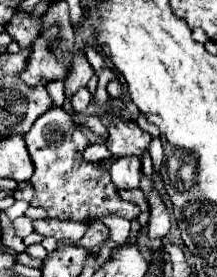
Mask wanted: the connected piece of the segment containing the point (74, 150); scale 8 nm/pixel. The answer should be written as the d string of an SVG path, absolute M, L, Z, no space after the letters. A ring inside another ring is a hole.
M53 107L43 113L25 135L25 143L35 165L33 175L27 179L35 191L33 199L29 201L33 207L43 207L49 217L73 221L85 221L87 217L99 215L117 215L125 219L135 219L139 215L137 205L119 197L117 187L111 183L109 169L103 165L105 161L91 163L83 159L83 151L89 145L87 137L65 109Z

